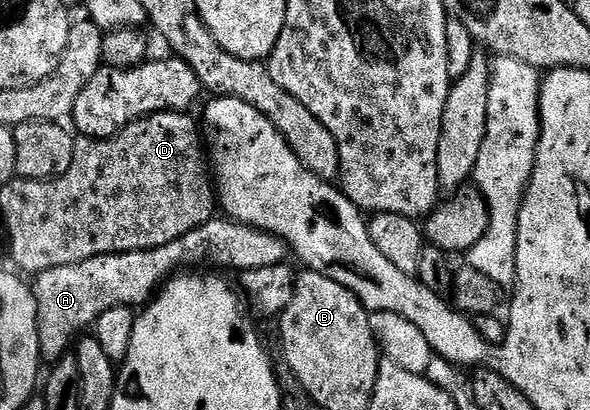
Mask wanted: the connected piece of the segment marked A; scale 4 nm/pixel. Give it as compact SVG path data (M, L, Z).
M214 218L183 234L183 238L167 242L167 246L138 252L116 252L87 258L71 266L55 266L40 273L34 279L37 281L32 281L31 284L37 303L37 326L42 357L50 362L60 360L70 351L74 341L86 330L92 329L107 310L136 309L137 304L148 305L166 281L182 270L196 269L193 267L204 260L209 264L218 264L221 268L234 268L234 273L240 274L247 270L259 270L266 266L286 263L290 252L285 240L275 234L238 220Z

